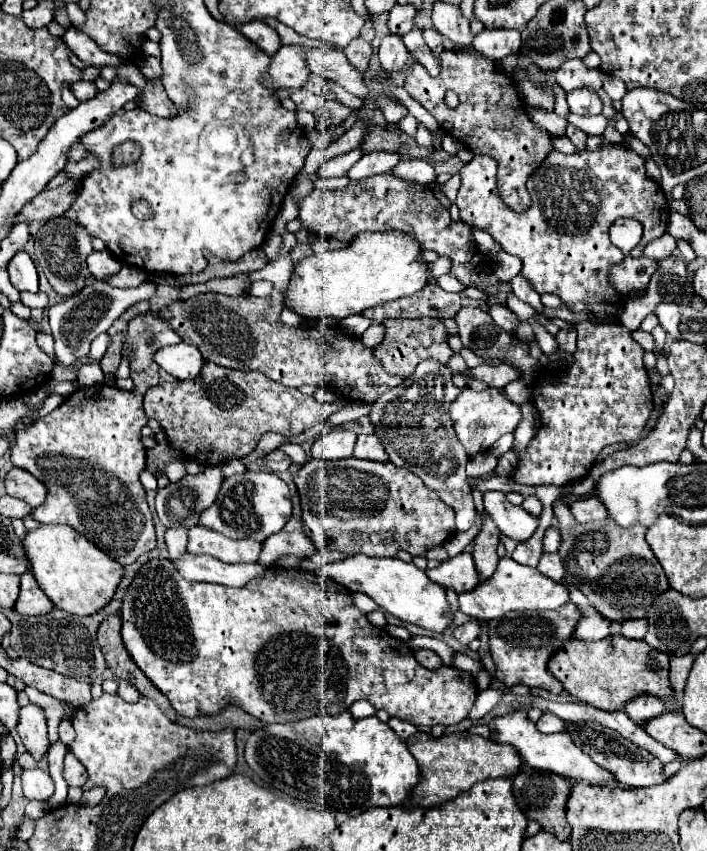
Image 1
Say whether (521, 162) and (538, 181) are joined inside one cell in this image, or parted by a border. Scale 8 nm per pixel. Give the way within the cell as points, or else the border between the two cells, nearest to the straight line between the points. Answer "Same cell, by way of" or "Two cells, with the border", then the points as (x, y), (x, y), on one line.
Two cells, with the border (505, 203), (517, 212), (528, 210), (530, 206), (529, 193), (526, 189), (528, 177), (544, 162), (546, 155), (553, 148)

